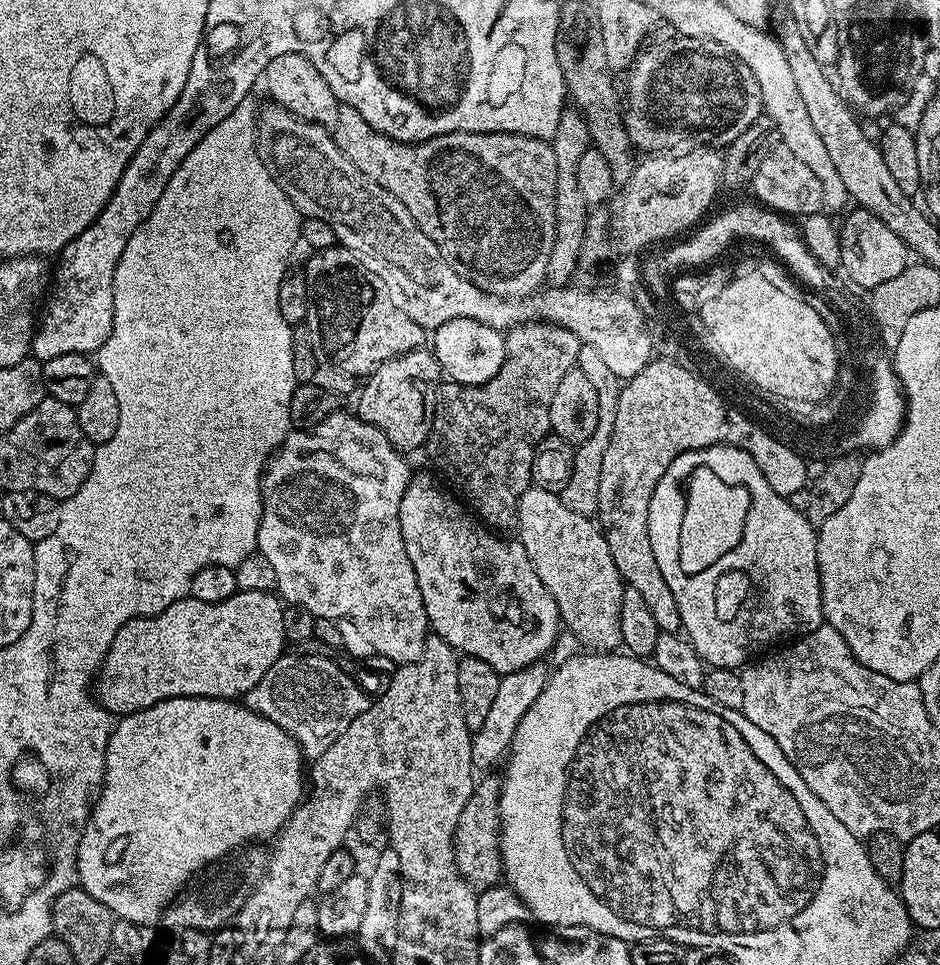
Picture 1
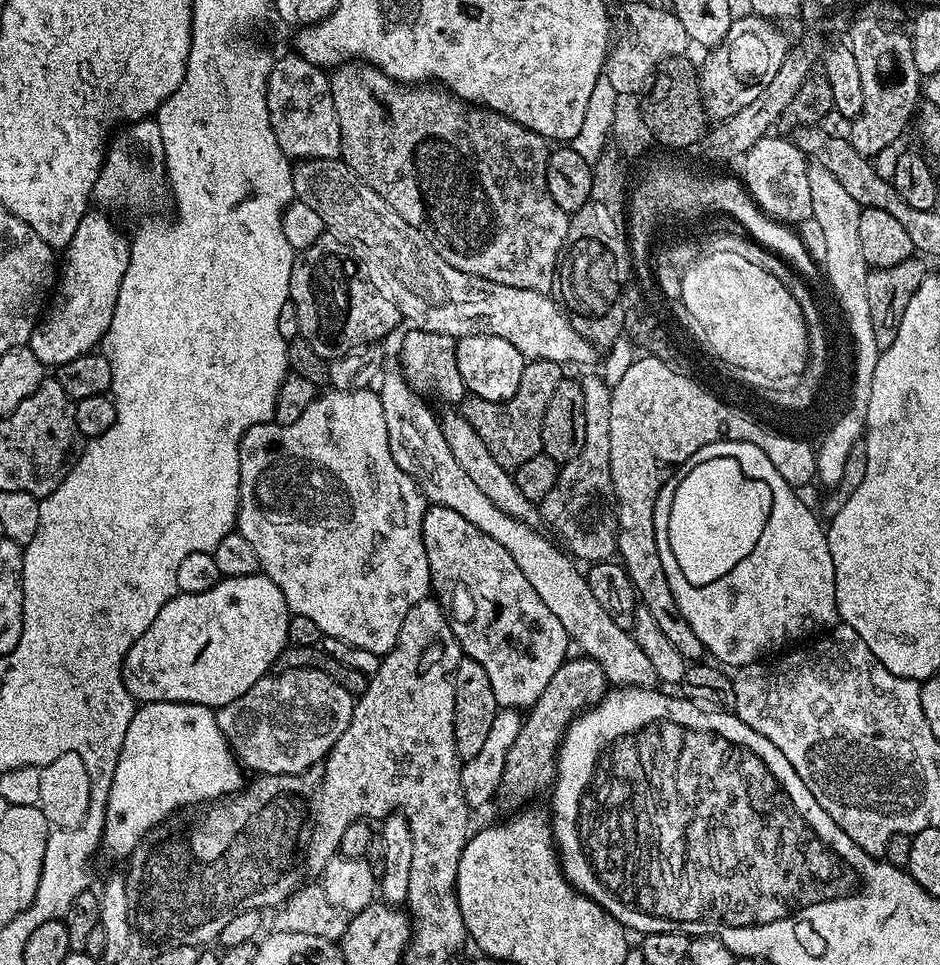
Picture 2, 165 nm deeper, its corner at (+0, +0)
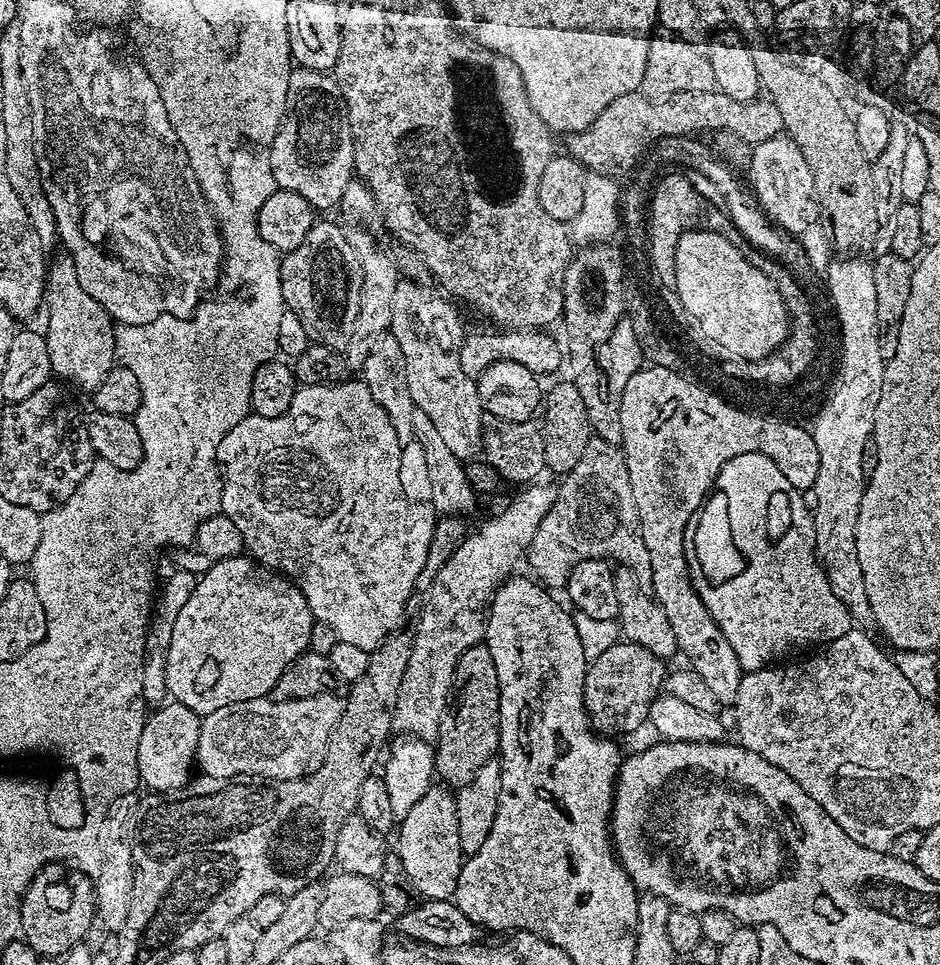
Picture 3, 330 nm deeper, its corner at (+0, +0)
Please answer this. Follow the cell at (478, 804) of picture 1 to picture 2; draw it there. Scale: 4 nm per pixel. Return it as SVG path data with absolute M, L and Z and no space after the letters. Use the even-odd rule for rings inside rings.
M589 656L565 660L562 666L558 666L554 678L550 678L546 690L542 690L538 702L534 702L521 719L518 738L514 738L510 754L506 754L506 766L502 770L495 799L504 814L515 813L521 806L535 801L532 799L536 794L551 785L556 778L556 753L560 751L564 731L581 712L598 703L609 688L602 666L598 666L598 662Z

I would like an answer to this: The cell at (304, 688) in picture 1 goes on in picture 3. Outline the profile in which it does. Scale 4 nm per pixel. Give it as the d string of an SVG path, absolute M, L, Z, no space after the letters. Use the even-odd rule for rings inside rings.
M331 691L319 692L292 700L274 700L262 695L218 705L203 713L195 767L203 775L214 778L250 774L293 780L295 776L305 775L323 753L332 726L340 717L341 697L332 695Z

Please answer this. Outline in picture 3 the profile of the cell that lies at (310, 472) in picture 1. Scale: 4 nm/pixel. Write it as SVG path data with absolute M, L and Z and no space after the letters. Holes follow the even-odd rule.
M345 378L338 384L306 384L297 387L290 406L278 418L245 414L234 426L230 426L230 430L226 430L226 434L216 441L216 462L220 470L220 512L230 518L234 526L238 526L238 534L242 534L244 547L251 559L291 578L298 590L302 590L315 623L330 626L337 641L374 650L385 643L384 635L403 618L404 607L416 588L416 579L423 574L424 567L429 567L428 551L432 545L434 530L438 527L438 513L431 506L411 508L408 505L408 500L404 497L404 484L400 481L402 437L390 422L386 410L382 410L382 406L374 402L374 394L370 394L363 379L352 379Z

